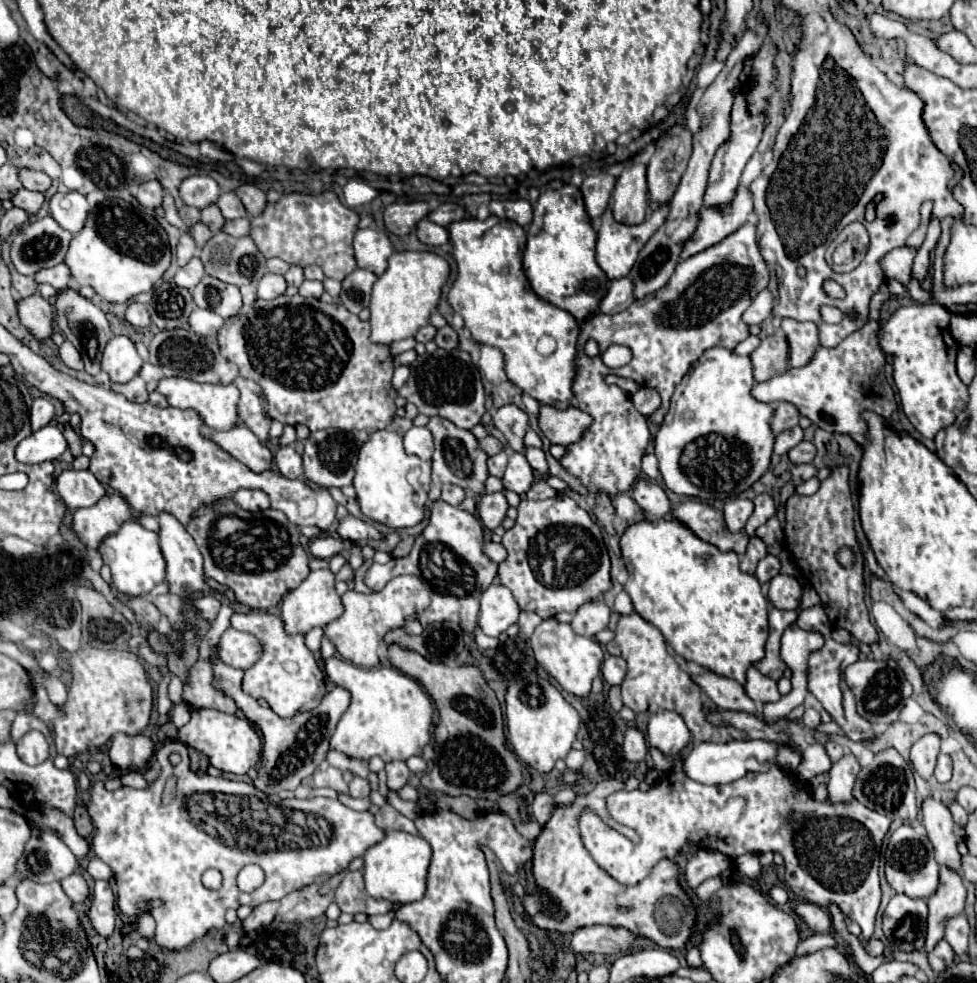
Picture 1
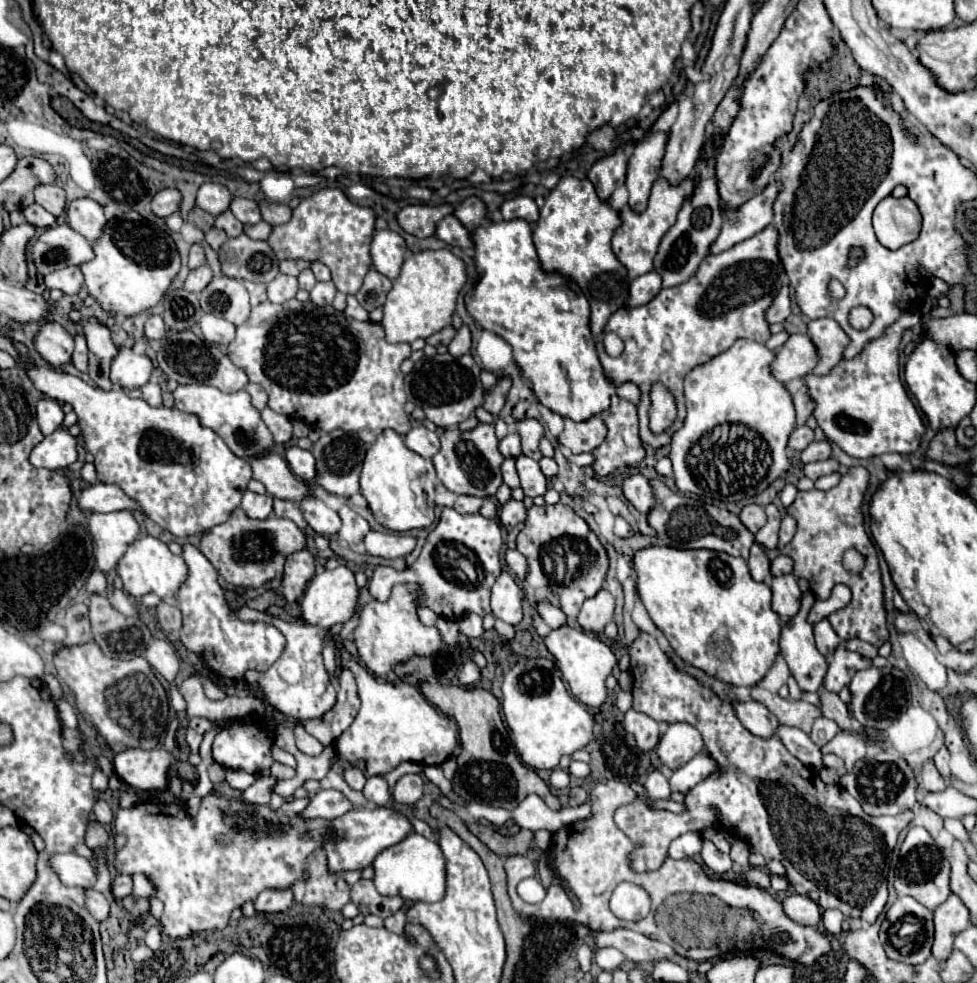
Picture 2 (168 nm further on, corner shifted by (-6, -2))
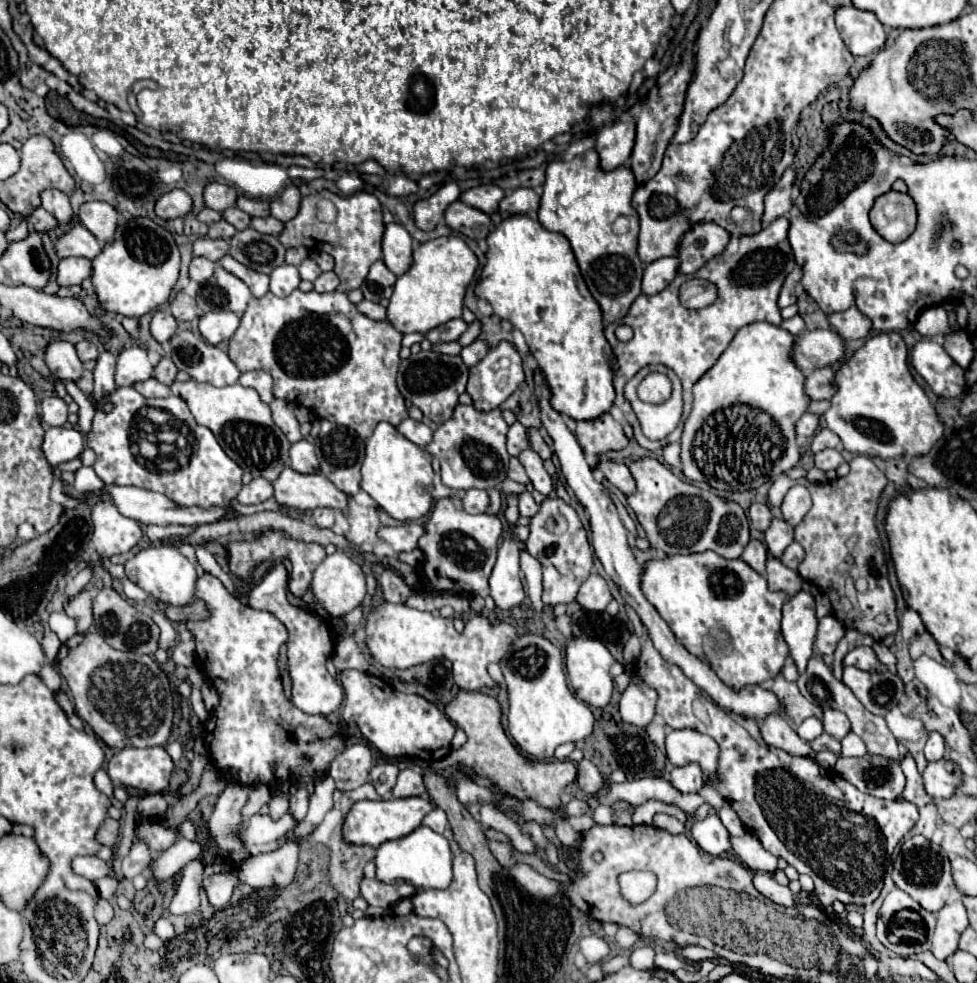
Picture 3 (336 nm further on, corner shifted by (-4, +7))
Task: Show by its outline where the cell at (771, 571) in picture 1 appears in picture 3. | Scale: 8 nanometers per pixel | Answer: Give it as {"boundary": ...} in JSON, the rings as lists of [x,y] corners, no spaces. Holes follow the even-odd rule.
{"boundary":[[[793,542],[793,544],[785,550],[785,554],[783,554],[781,562],[783,562],[787,568],[797,570],[797,566],[799,566],[799,564],[801,564],[801,560],[803,560],[803,556],[805,556],[803,546],[801,546],[801,544],[797,544],[797,542]]]}

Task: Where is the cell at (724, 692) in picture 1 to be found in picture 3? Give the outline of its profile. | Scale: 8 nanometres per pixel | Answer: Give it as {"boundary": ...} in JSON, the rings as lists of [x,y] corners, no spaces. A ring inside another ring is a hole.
{"boundary":[[[771,714],[769,718],[765,718],[765,722],[759,724],[761,728],[761,736],[769,746],[781,748],[791,756],[809,756],[815,758],[815,750],[803,742],[797,732],[789,726],[789,722],[781,716],[781,714]]]}

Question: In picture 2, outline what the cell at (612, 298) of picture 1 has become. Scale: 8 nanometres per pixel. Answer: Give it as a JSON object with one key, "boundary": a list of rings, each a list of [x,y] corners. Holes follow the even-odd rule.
{"boundary":[[[655,271],[645,273],[645,275],[641,275],[641,277],[637,277],[637,279],[631,281],[627,305],[629,305],[629,307],[645,305],[645,303],[649,303],[659,291],[661,291],[661,277],[659,277]]]}

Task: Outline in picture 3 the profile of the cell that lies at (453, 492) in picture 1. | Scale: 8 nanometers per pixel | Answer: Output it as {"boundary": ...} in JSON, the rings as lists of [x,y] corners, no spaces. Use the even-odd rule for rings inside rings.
{"boundary":[[[469,490],[463,496],[463,508],[471,514],[479,514],[479,512],[487,512],[489,510],[489,494],[485,490]]]}

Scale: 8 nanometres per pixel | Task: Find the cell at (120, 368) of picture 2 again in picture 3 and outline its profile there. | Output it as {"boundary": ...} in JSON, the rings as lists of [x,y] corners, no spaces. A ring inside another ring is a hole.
{"boundary":[[[127,346],[117,356],[117,386],[133,386],[137,382],[149,380],[153,374],[153,364],[147,358],[147,350],[141,346]]]}

